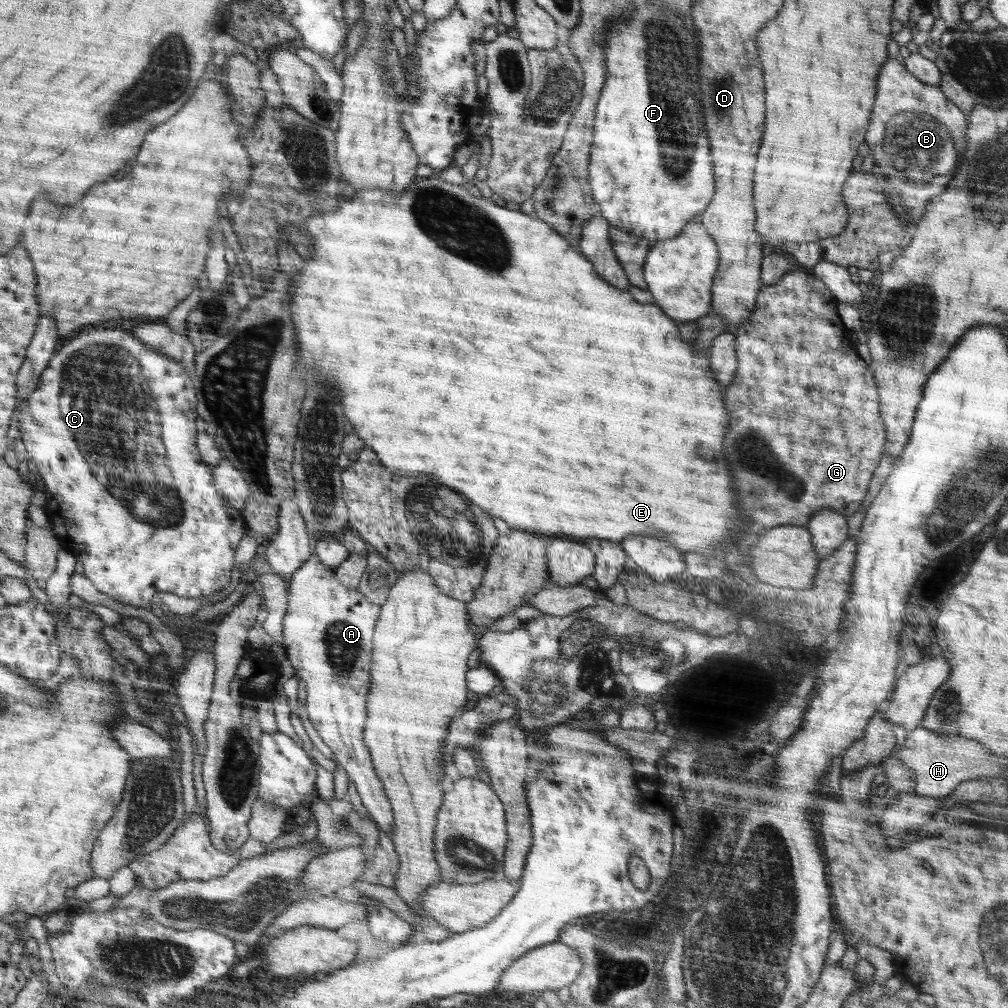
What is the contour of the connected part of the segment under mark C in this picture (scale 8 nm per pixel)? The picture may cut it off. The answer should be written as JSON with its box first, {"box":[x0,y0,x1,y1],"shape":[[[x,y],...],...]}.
{"box":[16,330,244,607],"shape":[[[82,330],[66,346],[62,346],[50,364],[41,372],[36,392],[30,400],[16,405],[16,425],[19,436],[26,448],[27,456],[34,461],[38,475],[46,486],[46,504],[50,529],[57,537],[62,549],[73,554],[84,565],[84,575],[92,584],[110,598],[137,607],[149,607],[156,599],[157,592],[171,592],[184,598],[206,598],[209,594],[220,592],[230,582],[234,568],[234,552],[244,534],[243,514],[240,514],[219,494],[214,481],[214,468],[200,458],[196,448],[196,395],[192,390],[192,380],[187,368],[167,355],[151,350],[146,344],[136,340],[132,334],[122,330]]]}

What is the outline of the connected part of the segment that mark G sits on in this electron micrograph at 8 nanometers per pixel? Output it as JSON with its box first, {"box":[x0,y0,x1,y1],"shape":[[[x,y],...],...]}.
{"box":[724,268,886,548],"shape":[[[805,268],[788,272],[784,279],[771,285],[762,285],[756,297],[755,309],[734,332],[735,348],[738,357],[737,369],[731,383],[726,386],[726,408],[730,412],[730,430],[724,438],[724,452],[728,466],[732,466],[734,488],[738,490],[738,500],[742,512],[748,516],[746,530],[741,530],[735,536],[734,544],[746,548],[758,542],[762,532],[782,525],[806,526],[807,522],[818,513],[820,509],[834,509],[845,517],[852,516],[859,510],[865,499],[867,490],[878,463],[885,452],[886,439],[885,424],[879,409],[879,392],[872,370],[868,364],[856,354],[852,342],[848,340],[846,326],[840,322],[840,315],[836,314],[837,298],[828,290],[828,287],[818,278],[814,277]]]}

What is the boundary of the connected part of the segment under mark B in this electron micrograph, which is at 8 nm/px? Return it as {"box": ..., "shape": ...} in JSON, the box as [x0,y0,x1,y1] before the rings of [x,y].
{"box":[866,59,967,218],"shape":[[[896,59],[888,60],[878,76],[878,92],[876,104],[870,120],[870,128],[866,134],[866,144],[874,154],[874,162],[880,168],[880,188],[896,190],[902,198],[901,204],[907,207],[910,218],[918,217],[929,200],[942,194],[957,173],[963,152],[965,152],[965,130],[967,117],[961,108],[950,102],[939,86],[932,86],[918,80],[908,69]]]}

